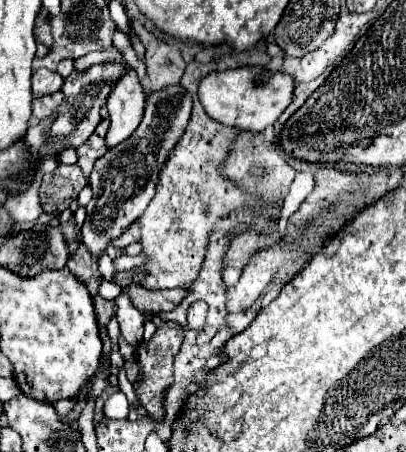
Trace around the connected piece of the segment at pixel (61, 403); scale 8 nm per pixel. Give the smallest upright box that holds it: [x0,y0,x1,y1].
[52,394,78,418]

